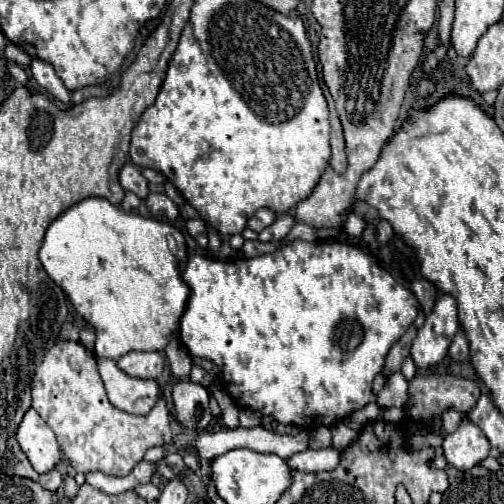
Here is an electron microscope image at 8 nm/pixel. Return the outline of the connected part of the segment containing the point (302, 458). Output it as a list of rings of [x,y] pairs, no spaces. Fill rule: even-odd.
[[[334,447],[326,449],[308,449],[302,453],[296,453],[288,459],[288,465],[296,471],[330,471],[338,467],[340,451]]]

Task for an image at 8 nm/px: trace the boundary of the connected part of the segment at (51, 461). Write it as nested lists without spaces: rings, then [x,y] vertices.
[[[28,409],[18,425],[16,441],[20,443],[22,451],[26,453],[28,461],[38,473],[46,473],[56,467],[60,459],[60,447],[56,435],[34,409]]]

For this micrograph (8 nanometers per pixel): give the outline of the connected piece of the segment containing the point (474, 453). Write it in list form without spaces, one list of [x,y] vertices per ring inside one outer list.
[[[464,419],[454,433],[446,435],[442,449],[444,449],[444,457],[450,465],[466,471],[466,469],[472,469],[474,465],[478,465],[484,457],[488,457],[490,443],[488,443],[486,435],[474,423]]]

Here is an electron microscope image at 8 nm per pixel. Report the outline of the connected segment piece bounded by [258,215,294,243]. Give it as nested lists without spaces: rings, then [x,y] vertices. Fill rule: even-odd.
[[[280,215],[280,217],[276,217],[274,225],[266,227],[258,235],[258,241],[262,241],[262,243],[266,243],[266,241],[280,241],[280,239],[284,239],[290,233],[292,225],[294,225],[294,217],[292,215]]]

